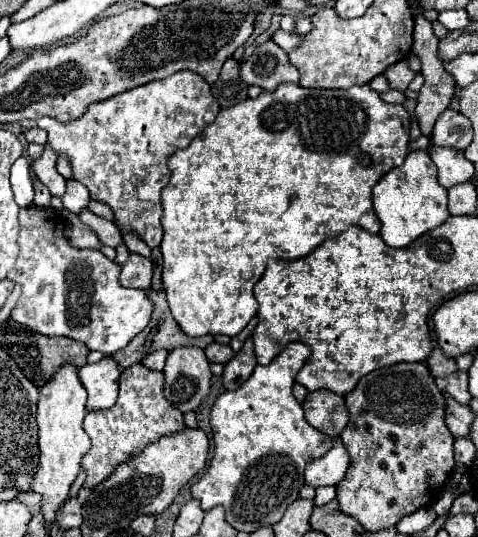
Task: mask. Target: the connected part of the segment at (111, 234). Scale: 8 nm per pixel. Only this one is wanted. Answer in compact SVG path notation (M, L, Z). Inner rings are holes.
M83 208L77 216L81 218L81 222L83 222L85 226L89 226L89 228L99 236L99 240L101 240L103 244L117 248L117 244L123 242L123 240L121 240L121 232L117 230L117 226L115 226L113 222L109 222L109 220L99 218L99 216L93 214L89 208Z

